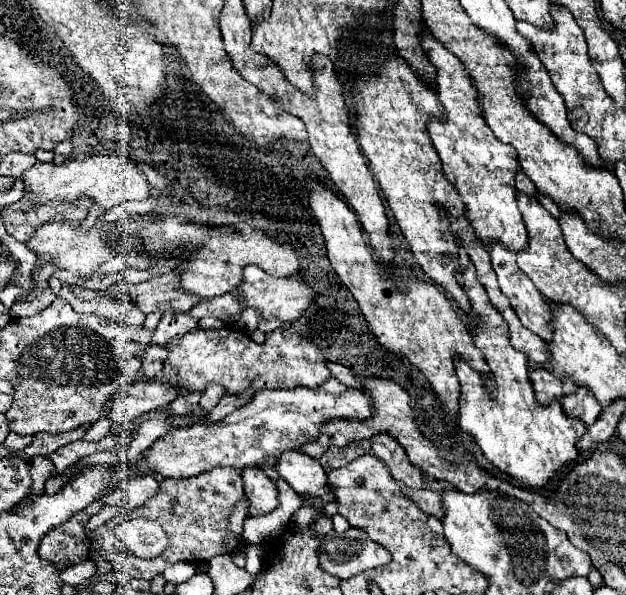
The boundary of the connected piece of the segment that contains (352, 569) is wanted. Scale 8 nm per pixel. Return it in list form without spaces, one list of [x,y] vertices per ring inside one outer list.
[[[348,528],[346,532],[326,534],[322,538],[320,566],[336,578],[350,578],[364,570],[384,566],[392,560],[392,554],[378,542],[372,542],[360,528]]]

